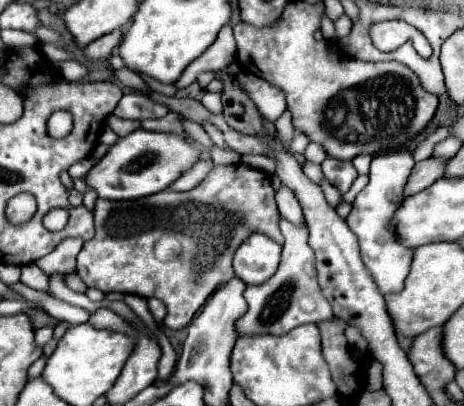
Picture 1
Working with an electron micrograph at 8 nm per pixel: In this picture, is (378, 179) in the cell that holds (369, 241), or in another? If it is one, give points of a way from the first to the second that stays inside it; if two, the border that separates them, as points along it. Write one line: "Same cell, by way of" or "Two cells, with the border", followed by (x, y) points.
Same cell, by way of (373, 215)

